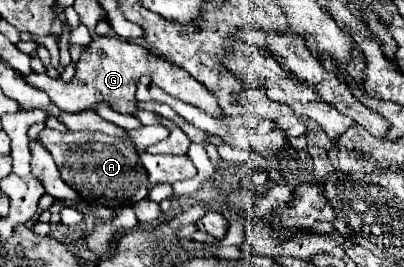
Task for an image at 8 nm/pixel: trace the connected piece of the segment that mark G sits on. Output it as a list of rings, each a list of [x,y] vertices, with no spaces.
[[[94,37],[84,47],[82,55],[76,63],[76,77],[72,83],[66,83],[62,79],[50,79],[44,73],[30,73],[30,75],[24,75],[22,79],[26,79],[28,85],[34,85],[36,89],[46,91],[50,101],[54,101],[54,105],[58,105],[58,109],[66,109],[66,113],[78,113],[82,109],[92,107],[94,103],[108,101],[116,111],[130,115],[136,109],[134,93],[136,93],[136,83],[142,75],[150,75],[152,81],[166,93],[170,93],[182,101],[190,101],[192,105],[208,111],[210,115],[222,115],[222,109],[218,107],[216,97],[206,89],[206,85],[196,81],[188,71],[182,71],[178,65],[172,65],[172,63],[160,59],[158,55],[150,53],[148,49],[144,49],[136,43],[118,39],[118,37]]]

